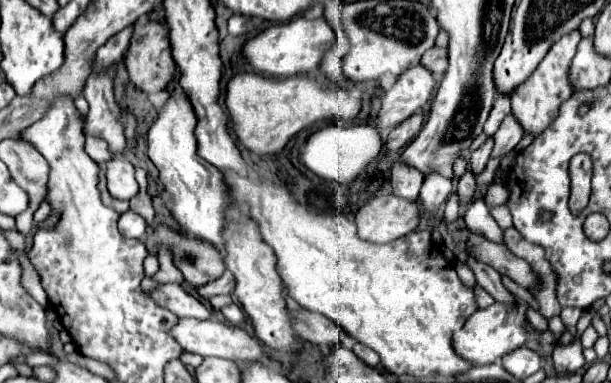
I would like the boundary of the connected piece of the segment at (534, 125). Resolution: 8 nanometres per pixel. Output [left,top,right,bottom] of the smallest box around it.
[512,30,580,138]

